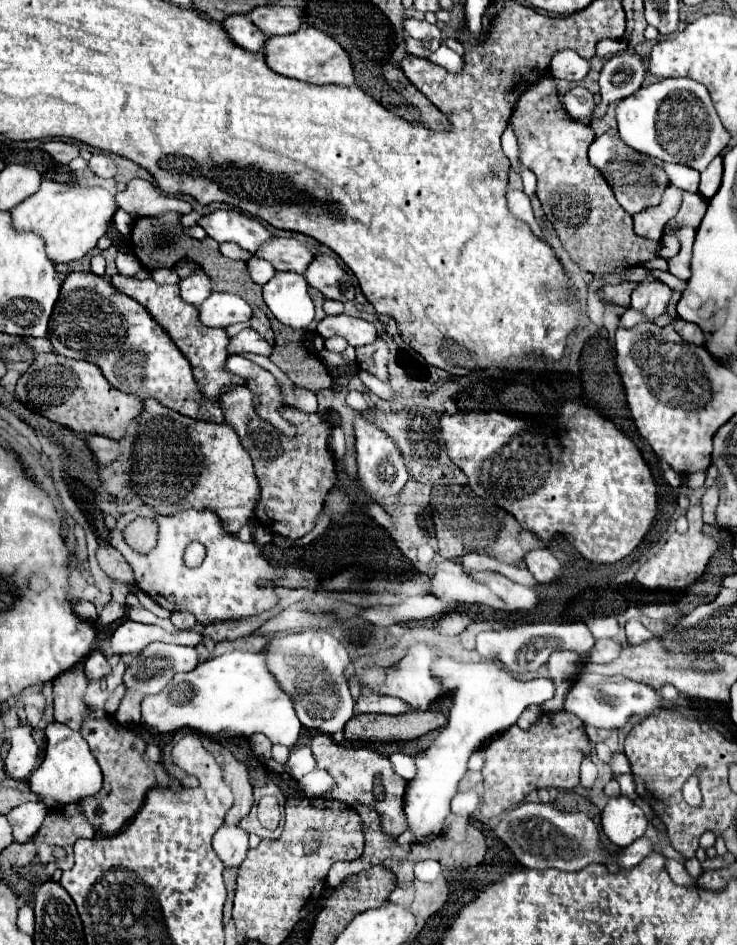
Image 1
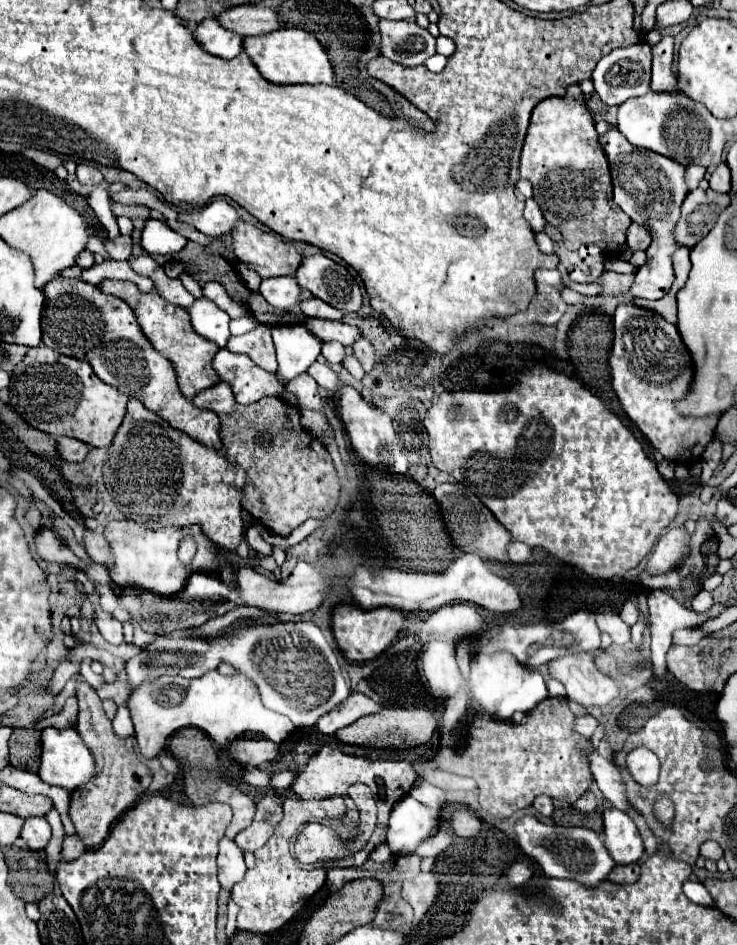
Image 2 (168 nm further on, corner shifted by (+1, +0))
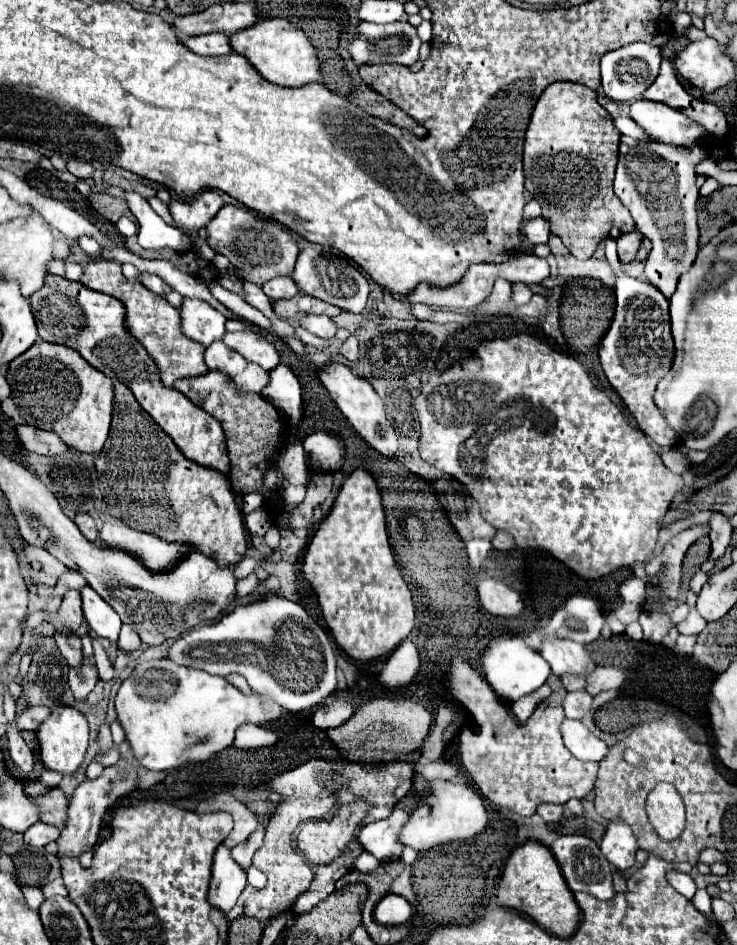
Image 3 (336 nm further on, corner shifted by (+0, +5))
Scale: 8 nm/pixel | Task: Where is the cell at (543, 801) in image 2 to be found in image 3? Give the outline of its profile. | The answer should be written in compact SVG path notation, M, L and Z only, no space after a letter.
M542 804L538 808L538 814L546 820L546 822L560 822L564 818L564 806L556 806L556 804Z

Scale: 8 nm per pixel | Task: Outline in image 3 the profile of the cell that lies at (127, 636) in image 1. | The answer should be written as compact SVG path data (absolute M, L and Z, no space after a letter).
M84 586L80 590L82 594L82 610L84 610L84 618L90 624L90 628L110 640L110 642L118 642L118 634L120 634L120 626L122 620L116 614L114 608L110 608L94 590L90 590L90 586Z

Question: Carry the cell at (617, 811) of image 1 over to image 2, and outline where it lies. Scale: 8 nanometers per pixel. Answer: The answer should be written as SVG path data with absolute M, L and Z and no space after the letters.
M605 809L605 847L619 865L637 863L643 855L643 841L633 819L619 809Z

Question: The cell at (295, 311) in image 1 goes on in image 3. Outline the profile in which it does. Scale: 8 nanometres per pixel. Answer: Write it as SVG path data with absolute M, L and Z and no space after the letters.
M288 276L286 278L274 278L274 280L266 282L262 290L270 300L288 300L288 298L294 298L298 294L298 286Z

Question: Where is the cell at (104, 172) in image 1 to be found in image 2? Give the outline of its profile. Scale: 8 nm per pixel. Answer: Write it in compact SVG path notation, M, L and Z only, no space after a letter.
M89 163L77 165L77 179L81 183L85 183L85 185L99 185L99 183L103 183L101 171L95 165L89 165Z

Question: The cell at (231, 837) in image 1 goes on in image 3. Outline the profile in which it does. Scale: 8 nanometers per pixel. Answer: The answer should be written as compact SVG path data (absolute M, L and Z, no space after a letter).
M220 846L214 854L212 880L208 890L208 902L212 908L218 908L224 916L234 908L238 896L246 886L246 872L230 858L230 850Z

